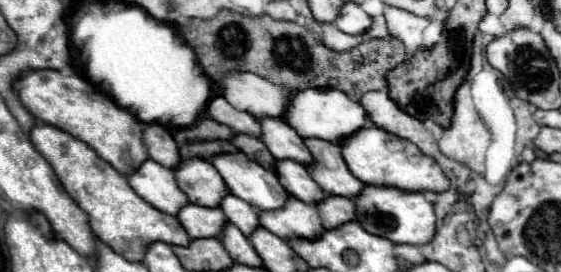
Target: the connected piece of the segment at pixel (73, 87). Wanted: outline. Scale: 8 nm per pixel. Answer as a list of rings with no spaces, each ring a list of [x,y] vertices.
[[[28,70],[22,74],[22,82],[18,82],[18,98],[22,98],[22,106],[26,106],[36,120],[52,124],[86,142],[102,160],[112,164],[124,176],[132,174],[148,158],[142,144],[144,124],[76,74],[68,76],[58,70]]]

